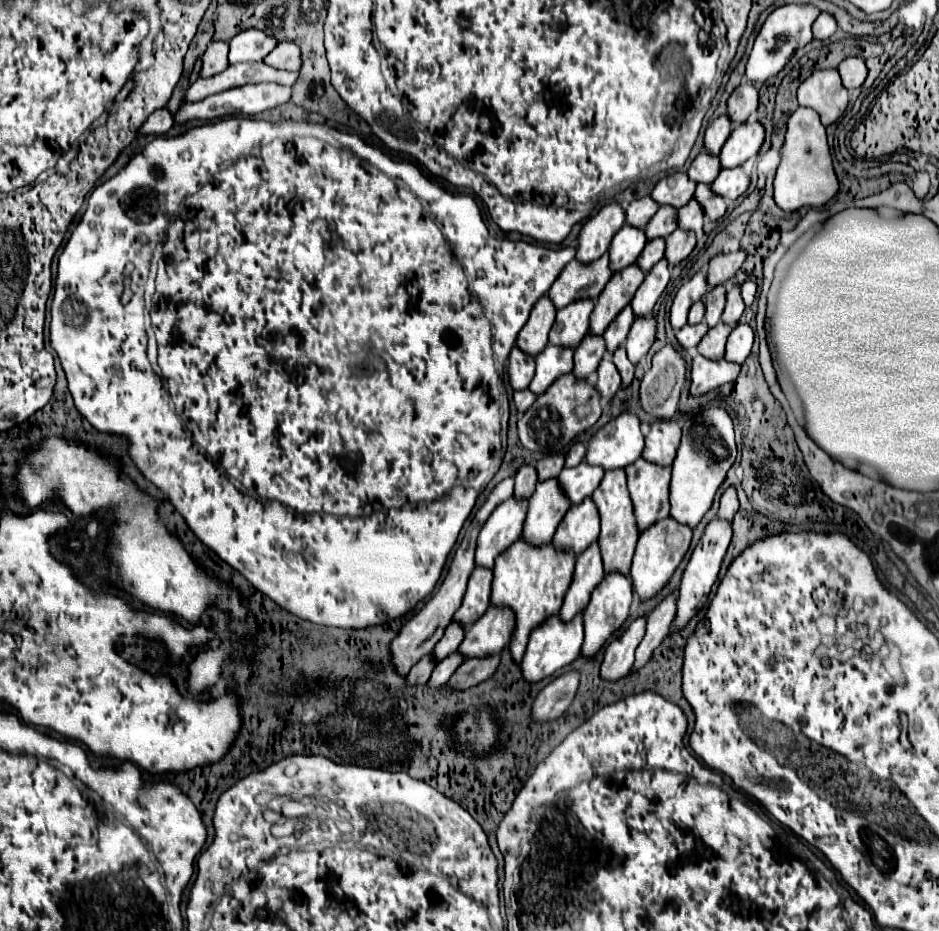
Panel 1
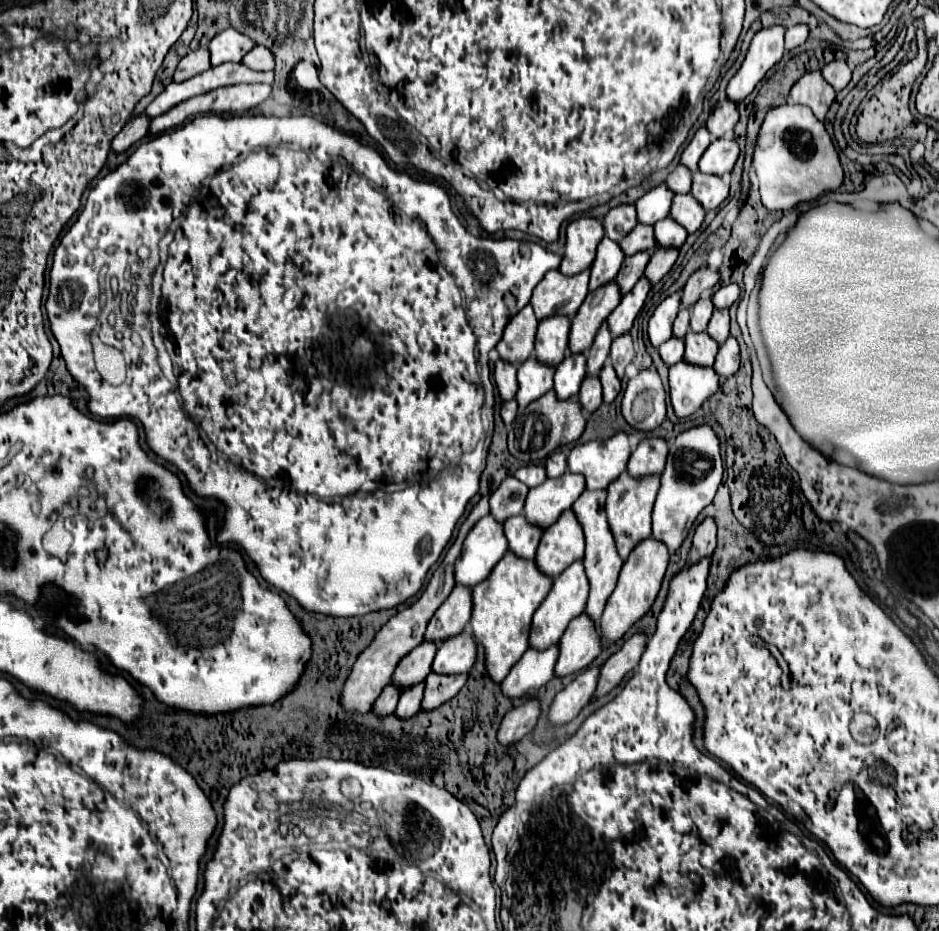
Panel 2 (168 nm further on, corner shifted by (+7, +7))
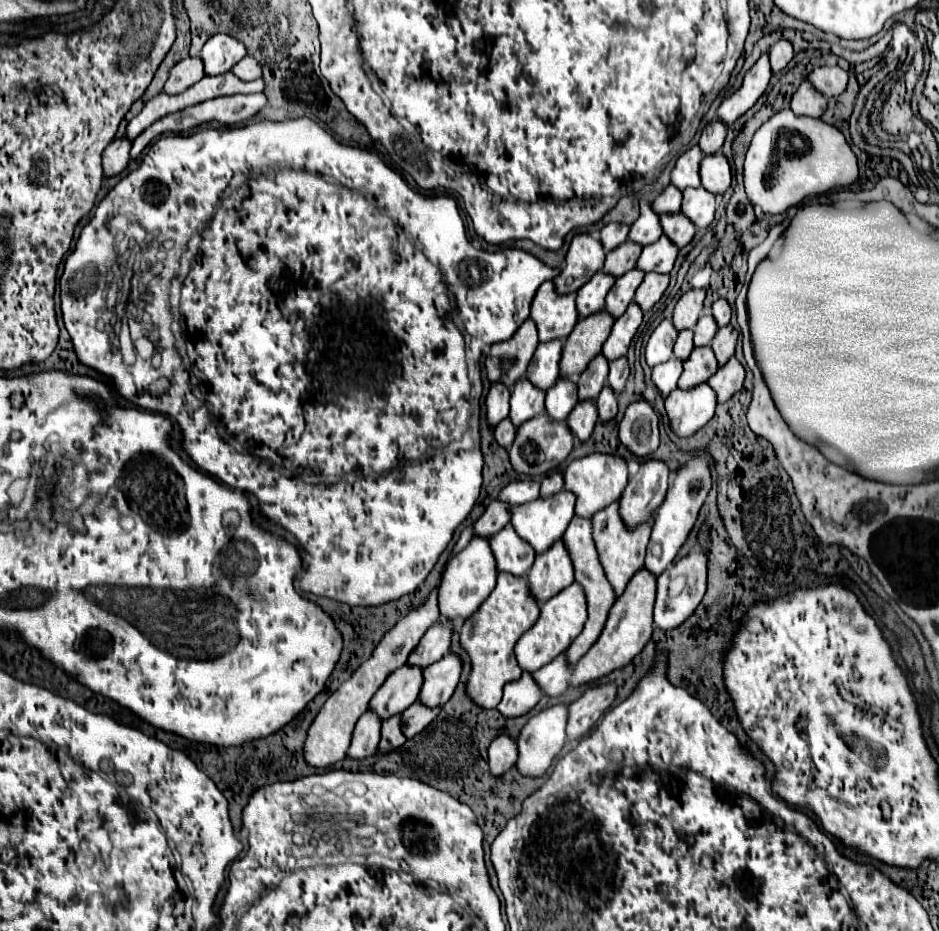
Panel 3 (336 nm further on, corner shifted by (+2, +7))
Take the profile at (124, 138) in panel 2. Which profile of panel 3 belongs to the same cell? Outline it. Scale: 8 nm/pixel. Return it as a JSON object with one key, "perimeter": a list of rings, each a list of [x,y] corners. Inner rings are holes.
{"perimeter":[[[115,139],[113,143],[109,143],[109,147],[103,151],[103,175],[105,177],[115,177],[127,167],[129,149],[131,149],[131,141],[127,139]]]}

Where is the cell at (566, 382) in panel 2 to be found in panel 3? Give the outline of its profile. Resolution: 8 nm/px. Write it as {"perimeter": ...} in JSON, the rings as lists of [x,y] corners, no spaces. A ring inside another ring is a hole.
{"perimeter":[[[559,379],[545,393],[545,413],[551,421],[565,421],[571,409],[577,405],[575,401],[575,383]]]}

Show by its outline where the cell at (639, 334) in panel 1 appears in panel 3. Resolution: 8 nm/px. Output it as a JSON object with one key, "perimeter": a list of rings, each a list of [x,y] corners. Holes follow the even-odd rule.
{"perimeter":[[[621,357],[619,361],[611,361],[609,363],[609,377],[607,377],[607,385],[613,389],[615,395],[619,395],[625,389],[625,381],[629,377],[629,363],[625,357]]]}

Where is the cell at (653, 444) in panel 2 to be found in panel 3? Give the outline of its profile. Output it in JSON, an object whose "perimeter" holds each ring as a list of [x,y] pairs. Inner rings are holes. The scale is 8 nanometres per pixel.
{"perimeter":[[[647,461],[639,467],[639,473],[619,499],[619,517],[629,529],[649,521],[653,511],[659,509],[667,493],[667,481],[669,469],[665,463]]]}

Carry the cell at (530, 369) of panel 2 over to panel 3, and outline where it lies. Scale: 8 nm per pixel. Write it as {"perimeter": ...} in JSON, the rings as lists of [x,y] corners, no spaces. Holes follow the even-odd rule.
{"perimeter":[[[527,379],[517,381],[511,393],[511,411],[509,411],[511,423],[519,427],[525,421],[543,413],[543,397],[545,393],[535,389]]]}

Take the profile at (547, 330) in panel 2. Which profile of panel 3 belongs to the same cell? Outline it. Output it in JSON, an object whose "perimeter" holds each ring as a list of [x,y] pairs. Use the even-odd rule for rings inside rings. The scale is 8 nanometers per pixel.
{"perimeter":[[[561,341],[541,343],[527,367],[525,377],[541,391],[547,391],[555,385],[559,377],[559,359],[561,359]]]}

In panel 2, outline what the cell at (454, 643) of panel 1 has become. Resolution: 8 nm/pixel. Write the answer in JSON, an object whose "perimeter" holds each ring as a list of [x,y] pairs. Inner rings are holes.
{"perimeter":[[[424,641],[422,645],[418,645],[410,655],[406,655],[400,661],[398,669],[394,671],[392,681],[402,685],[402,689],[406,689],[418,681],[424,681],[432,669],[432,661],[436,657],[436,651],[438,651],[436,641]]]}

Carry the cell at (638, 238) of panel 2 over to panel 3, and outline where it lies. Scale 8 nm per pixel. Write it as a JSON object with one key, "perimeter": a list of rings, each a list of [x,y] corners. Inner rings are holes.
{"perimeter":[[[625,241],[623,245],[619,245],[619,249],[613,249],[611,253],[607,253],[603,273],[613,275],[613,277],[621,277],[621,275],[625,275],[627,271],[635,269],[635,263],[637,263],[637,259],[639,259],[641,249],[643,249],[643,247],[631,245],[631,241]]]}

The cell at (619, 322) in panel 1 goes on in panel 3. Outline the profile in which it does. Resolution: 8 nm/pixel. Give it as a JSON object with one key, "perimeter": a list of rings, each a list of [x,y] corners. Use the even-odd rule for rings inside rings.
{"perimeter":[[[597,355],[595,361],[591,361],[591,365],[585,369],[585,373],[581,373],[577,381],[579,401],[595,401],[601,389],[605,387],[607,373],[609,373],[609,363],[603,361],[603,355]]]}

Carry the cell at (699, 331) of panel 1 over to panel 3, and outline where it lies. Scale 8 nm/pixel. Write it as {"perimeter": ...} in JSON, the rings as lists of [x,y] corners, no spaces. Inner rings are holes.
{"perimeter":[[[671,357],[671,361],[667,361],[663,365],[657,365],[653,369],[651,381],[657,387],[661,397],[667,397],[671,391],[677,389],[677,381],[679,381],[679,375],[681,375],[681,365],[683,363],[677,357]]]}

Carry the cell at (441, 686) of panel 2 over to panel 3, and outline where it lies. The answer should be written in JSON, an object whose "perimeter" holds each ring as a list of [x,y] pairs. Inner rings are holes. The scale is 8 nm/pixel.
{"perimeter":[[[415,701],[415,705],[407,707],[403,713],[401,713],[401,729],[403,729],[403,735],[407,739],[413,739],[417,733],[421,733],[437,715],[439,715],[441,707],[437,709],[427,709],[425,705],[419,705]]]}

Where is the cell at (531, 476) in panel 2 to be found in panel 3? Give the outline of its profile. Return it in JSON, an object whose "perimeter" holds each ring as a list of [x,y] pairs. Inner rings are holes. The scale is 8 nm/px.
{"perimeter":[[[525,479],[525,481],[513,481],[509,485],[505,485],[499,495],[497,501],[507,503],[511,509],[523,503],[529,503],[533,499],[539,497],[539,481],[535,479]]]}

